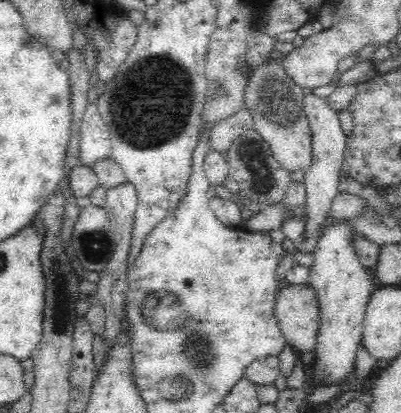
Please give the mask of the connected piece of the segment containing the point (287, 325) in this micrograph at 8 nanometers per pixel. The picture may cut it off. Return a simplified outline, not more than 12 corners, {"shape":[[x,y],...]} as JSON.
{"shape":[[311,283],[279,286],[274,316],[291,346],[318,345]]}

